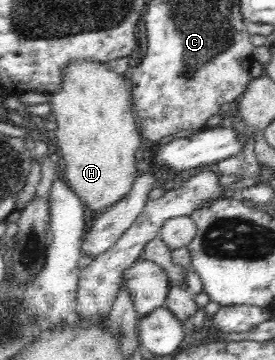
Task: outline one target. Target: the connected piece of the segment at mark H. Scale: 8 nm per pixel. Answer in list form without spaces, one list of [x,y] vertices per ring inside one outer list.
[[[75,62],[65,70],[65,82],[57,92],[50,93],[48,103],[51,106],[50,118],[57,123],[55,136],[59,162],[65,166],[71,190],[83,200],[83,204],[87,204],[89,210],[111,208],[132,189],[135,176],[140,172],[135,164],[135,152],[144,140],[136,124],[131,89],[125,78],[109,69],[107,63]]]

